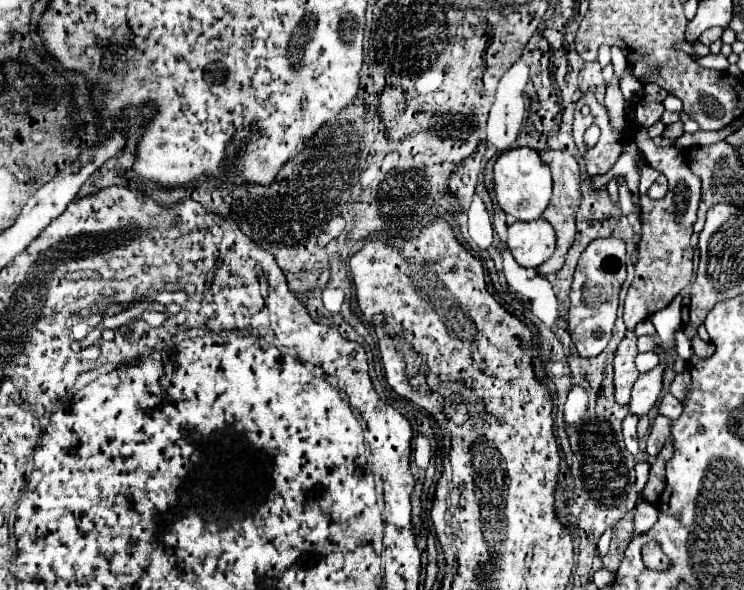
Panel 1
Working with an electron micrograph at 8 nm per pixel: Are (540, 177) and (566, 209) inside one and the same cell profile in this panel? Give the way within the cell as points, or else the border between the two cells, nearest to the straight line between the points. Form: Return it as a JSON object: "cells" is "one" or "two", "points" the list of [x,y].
{"cells":"two","points":[[541,154],[542,159],[550,166],[553,181],[553,195],[550,199],[548,207],[546,207],[546,211],[544,211],[543,218]]}

